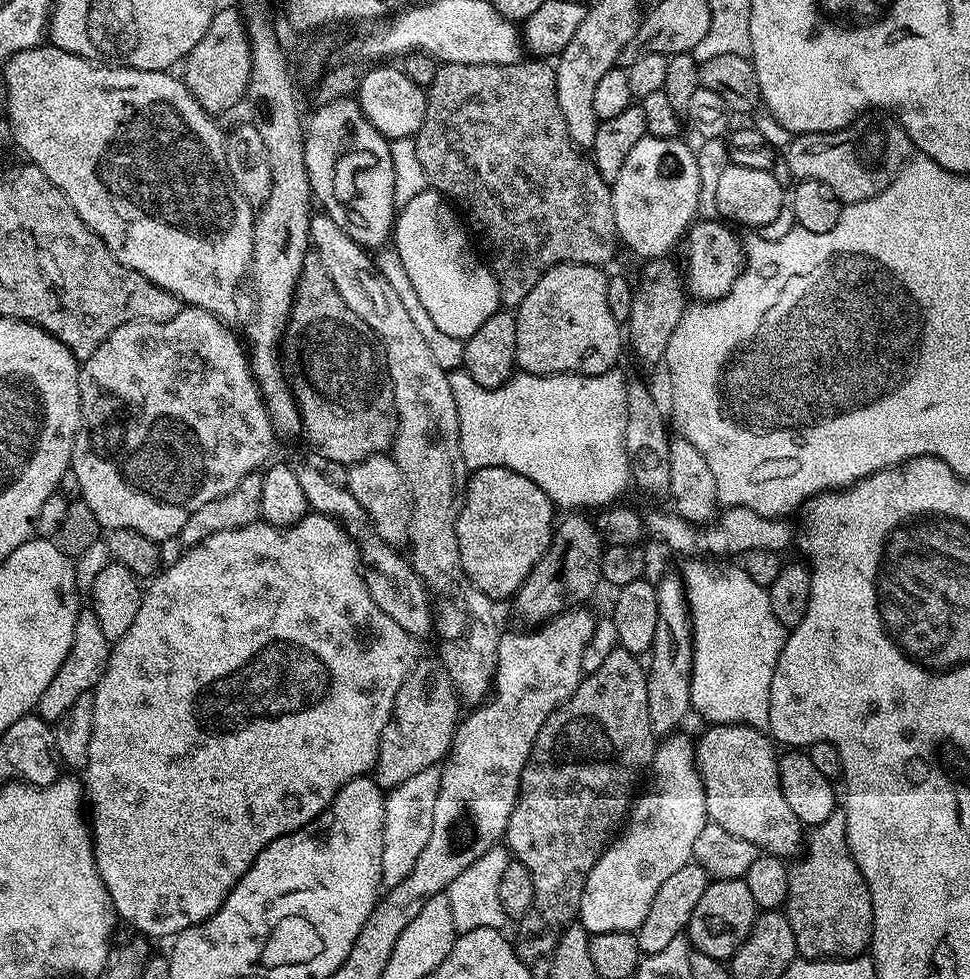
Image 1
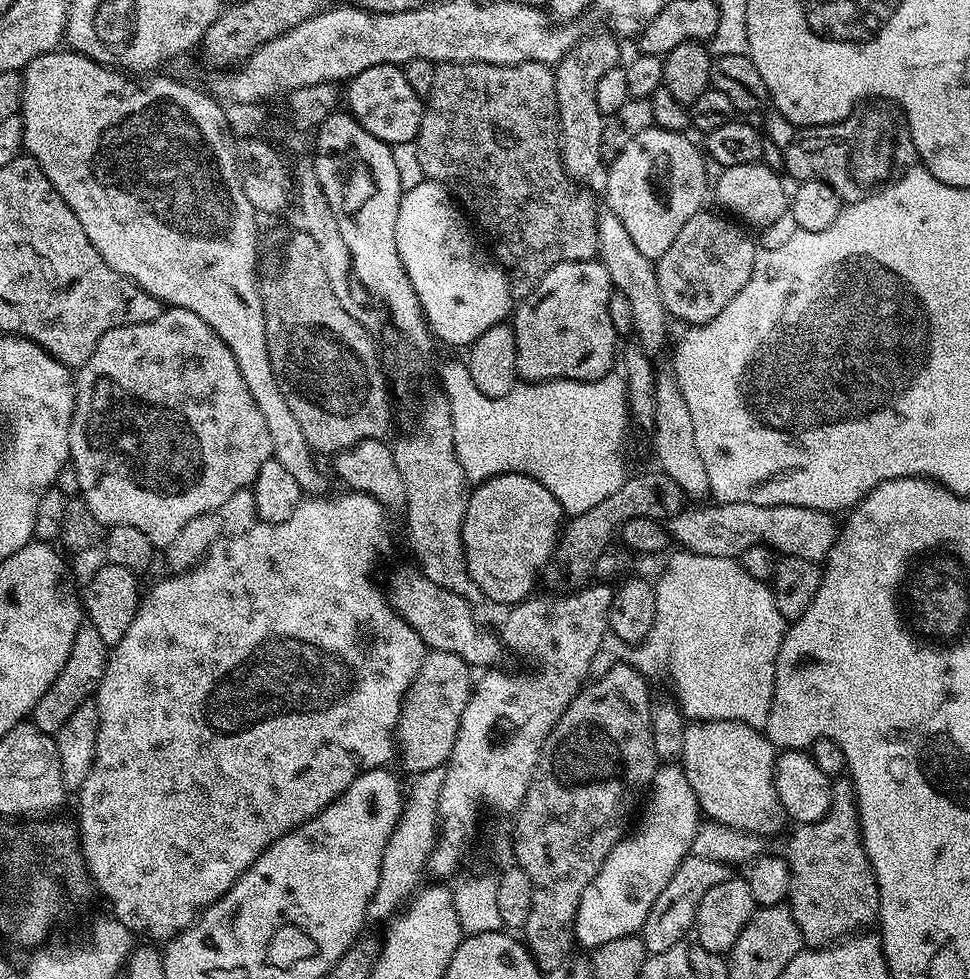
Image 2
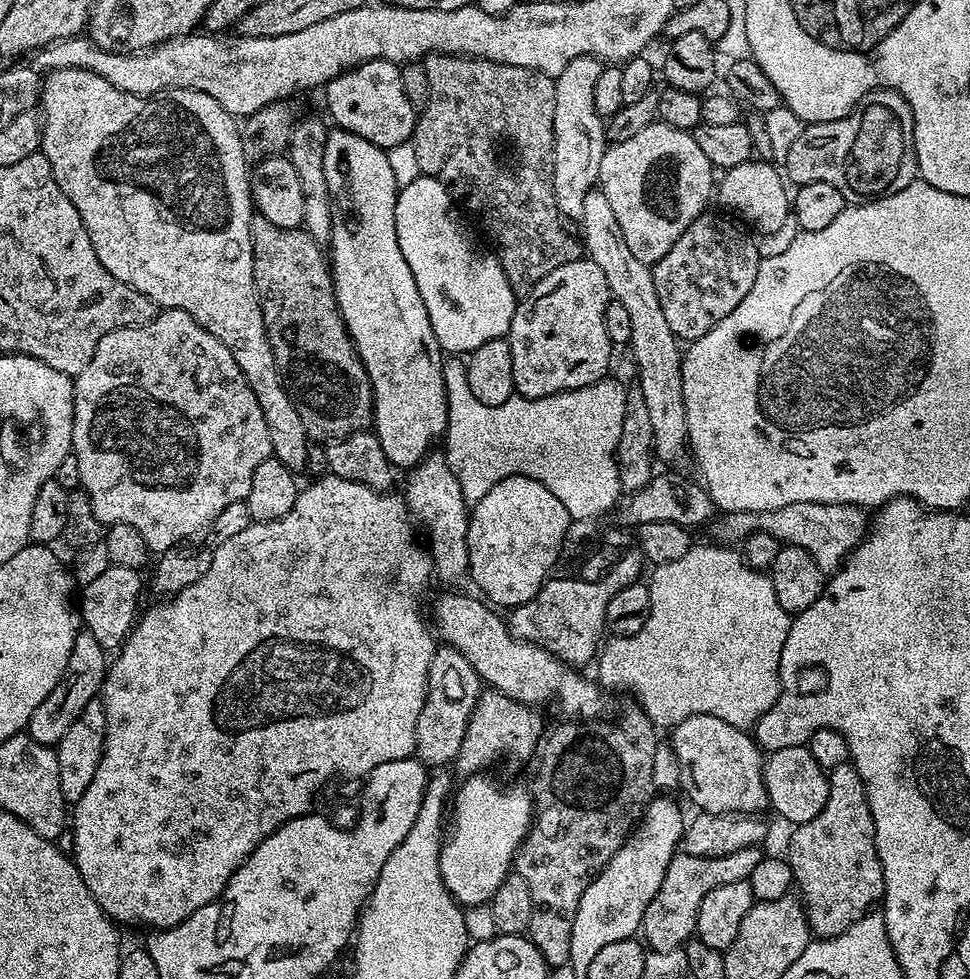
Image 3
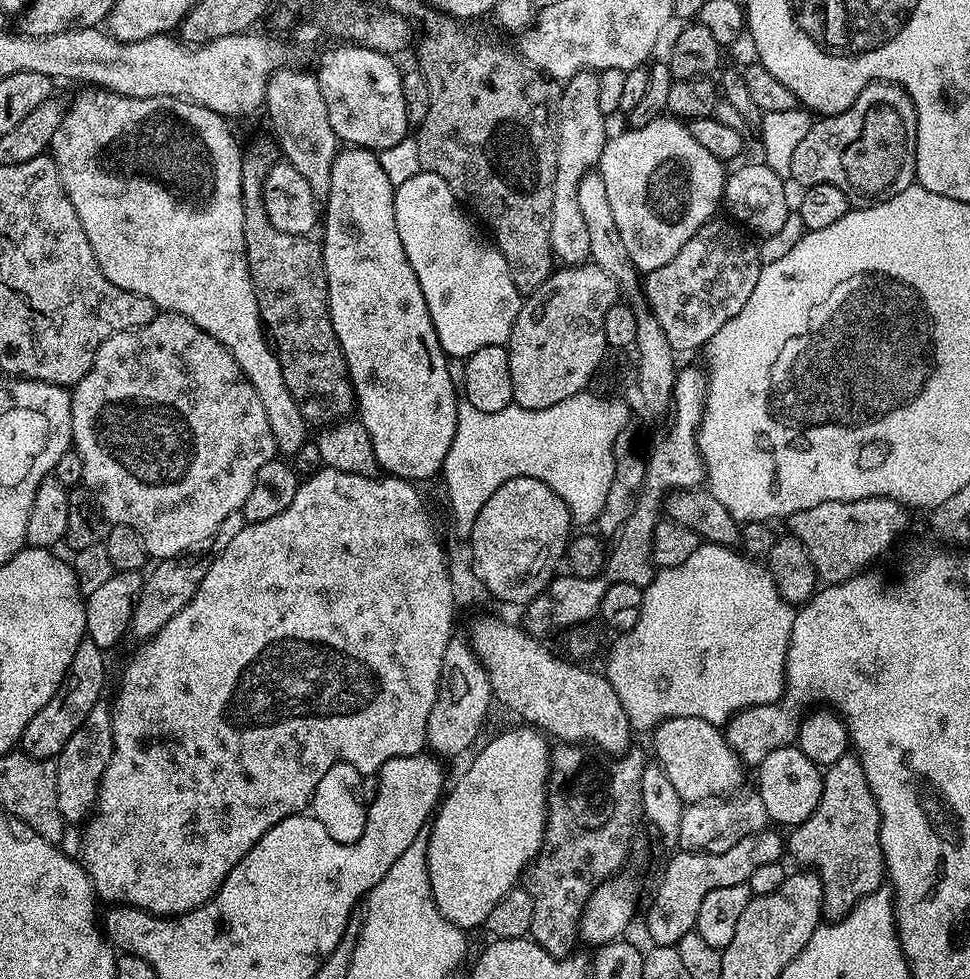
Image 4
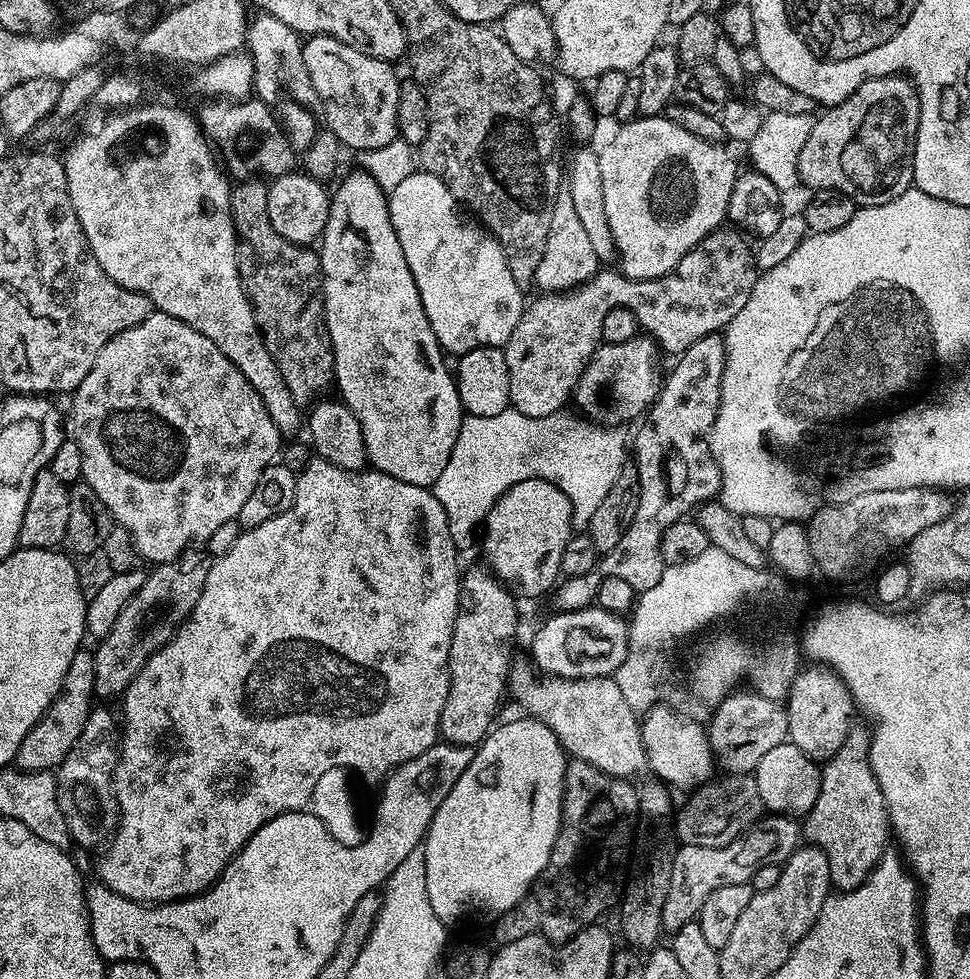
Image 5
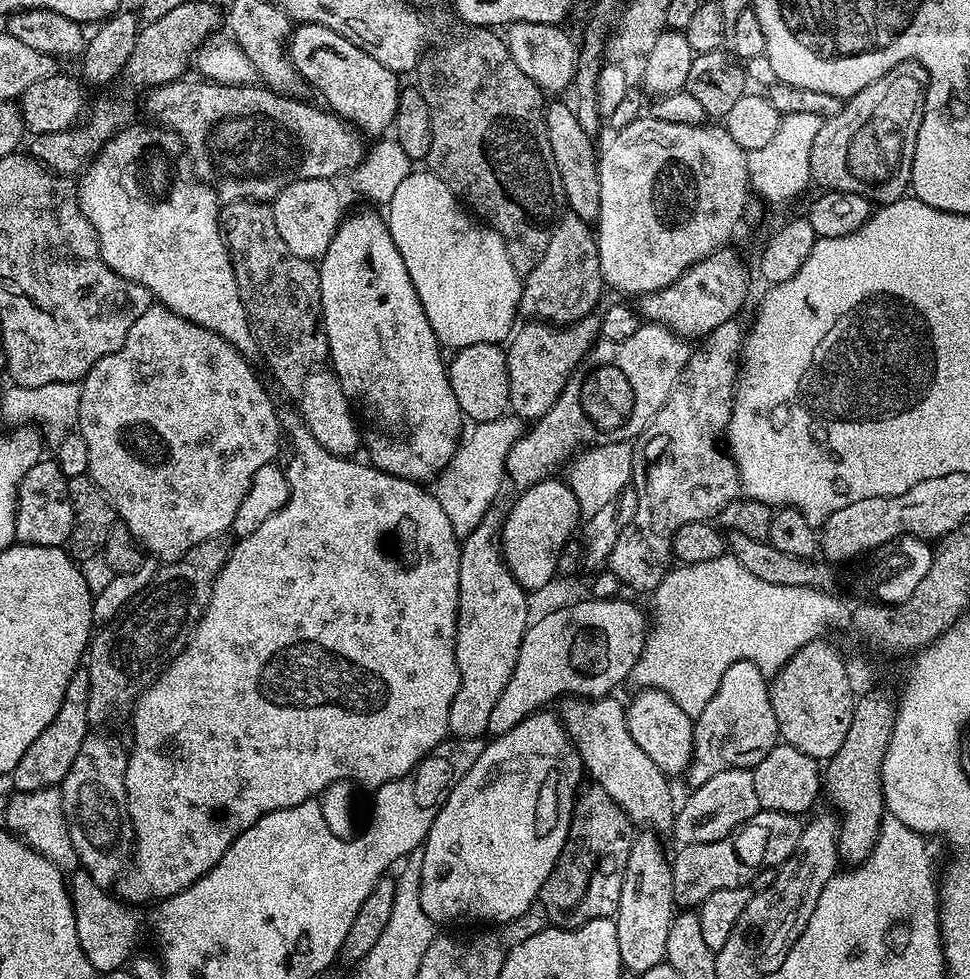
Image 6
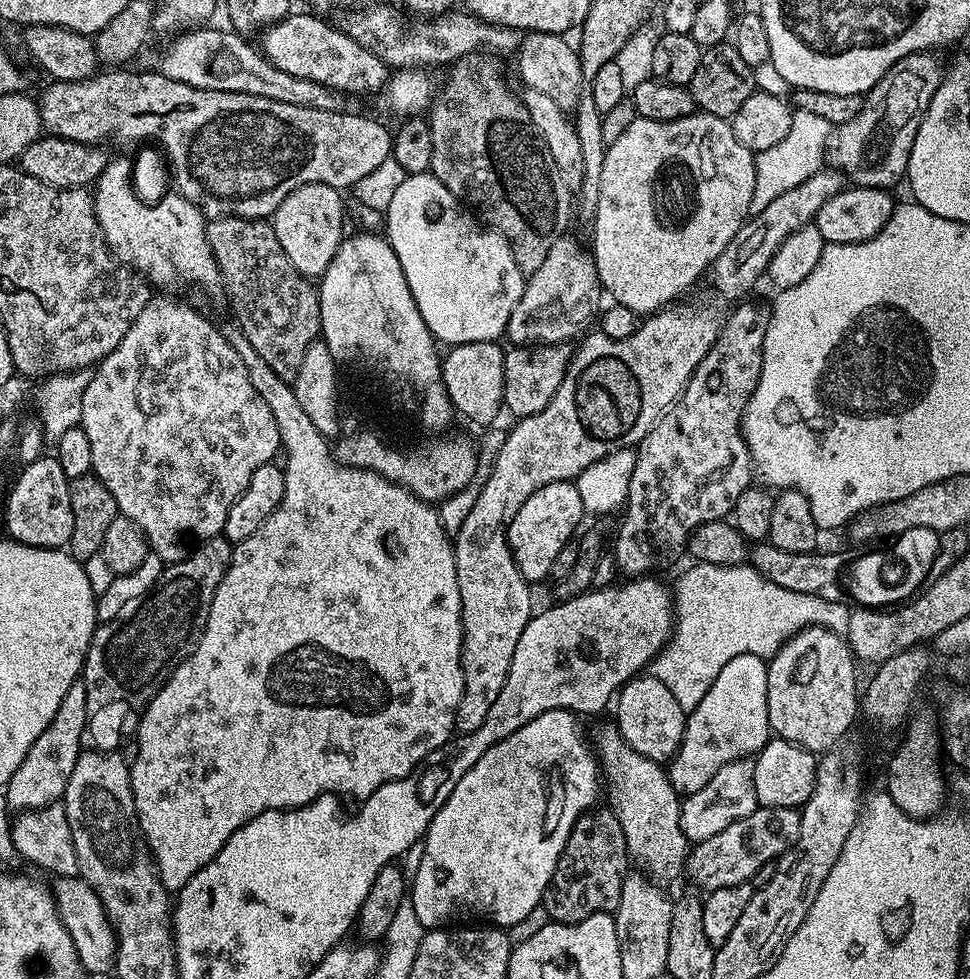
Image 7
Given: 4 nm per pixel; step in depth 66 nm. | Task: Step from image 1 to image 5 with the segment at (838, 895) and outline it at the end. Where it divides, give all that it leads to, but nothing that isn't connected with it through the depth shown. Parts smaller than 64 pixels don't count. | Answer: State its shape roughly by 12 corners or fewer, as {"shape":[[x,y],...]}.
{"shape":[[872,734],[823,761],[802,836],[832,888],[868,880],[890,840]]}

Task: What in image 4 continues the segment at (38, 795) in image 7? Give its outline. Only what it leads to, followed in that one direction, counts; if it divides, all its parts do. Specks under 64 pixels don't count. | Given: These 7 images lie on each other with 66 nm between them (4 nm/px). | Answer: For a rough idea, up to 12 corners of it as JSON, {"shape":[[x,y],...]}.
{"shape":[[105,649],[74,650],[54,698],[30,718],[19,747],[55,761],[101,703]]}

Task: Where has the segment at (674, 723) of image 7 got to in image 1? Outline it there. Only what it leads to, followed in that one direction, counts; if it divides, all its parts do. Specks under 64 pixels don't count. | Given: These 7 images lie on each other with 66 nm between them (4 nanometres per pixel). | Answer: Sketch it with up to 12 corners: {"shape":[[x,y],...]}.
{"shape":[[714,724],[694,747],[707,819],[795,857],[806,828],[782,794],[777,745]]}

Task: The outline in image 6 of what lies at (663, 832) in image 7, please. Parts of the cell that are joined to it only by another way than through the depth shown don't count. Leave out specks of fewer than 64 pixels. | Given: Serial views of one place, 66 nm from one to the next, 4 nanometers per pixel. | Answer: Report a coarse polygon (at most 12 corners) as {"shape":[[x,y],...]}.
{"shape":[[606,695],[561,699],[560,723],[632,819],[671,829],[669,777]]}

